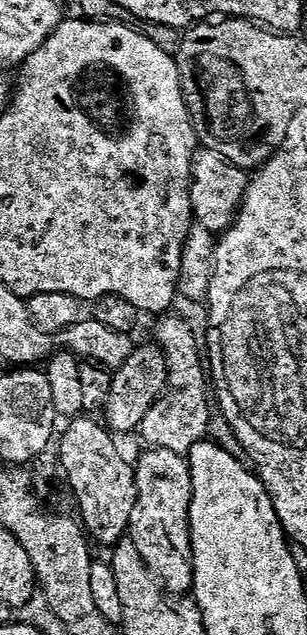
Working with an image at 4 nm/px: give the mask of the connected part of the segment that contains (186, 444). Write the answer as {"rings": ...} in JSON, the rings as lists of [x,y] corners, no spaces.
{"rings":[[[163,317],[159,321],[163,322],[158,326],[156,338],[157,345],[162,347],[166,357],[170,383],[166,385],[166,391],[156,400],[148,416],[144,416],[140,434],[150,441],[151,447],[168,448],[172,452],[186,456],[193,446],[207,441],[212,390],[208,385],[208,370],[204,365],[204,350],[200,345],[200,338],[194,335],[193,328],[184,319],[170,317]]]}

